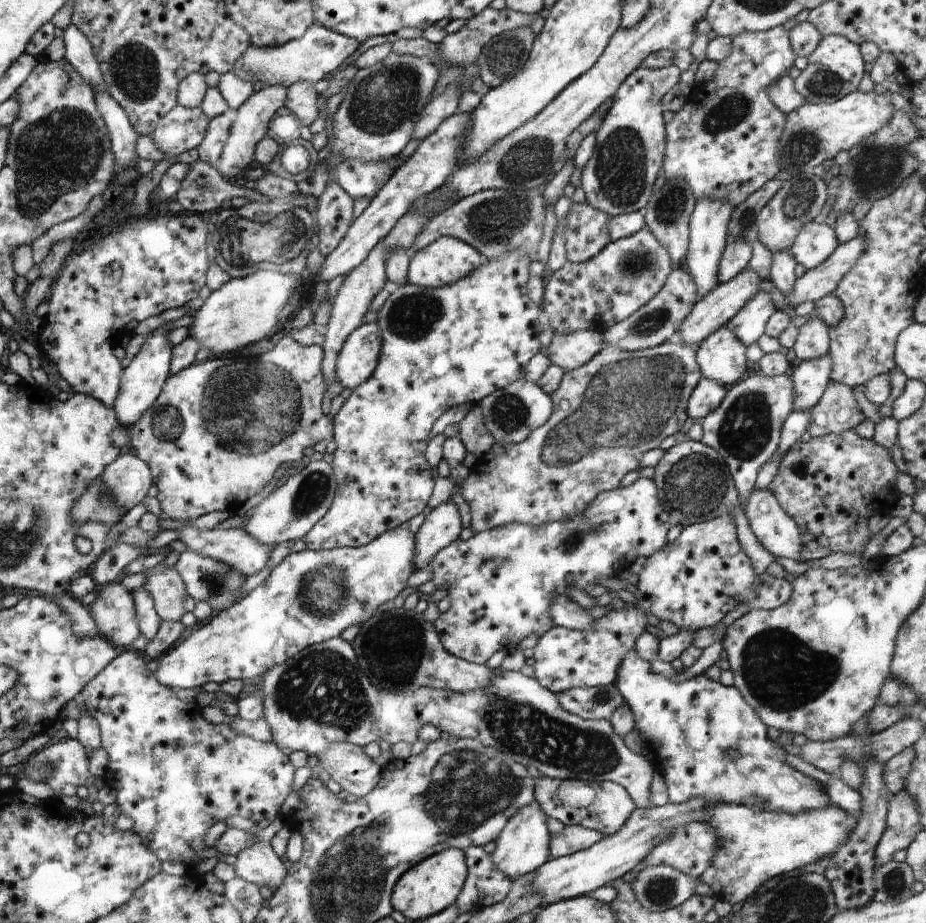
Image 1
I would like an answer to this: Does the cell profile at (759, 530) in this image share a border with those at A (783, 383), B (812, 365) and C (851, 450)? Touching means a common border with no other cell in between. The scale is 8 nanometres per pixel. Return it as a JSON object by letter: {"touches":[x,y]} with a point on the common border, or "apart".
{"A":{"touches":[747,497]},"B":"apart","C":{"touches":[790,518]}}

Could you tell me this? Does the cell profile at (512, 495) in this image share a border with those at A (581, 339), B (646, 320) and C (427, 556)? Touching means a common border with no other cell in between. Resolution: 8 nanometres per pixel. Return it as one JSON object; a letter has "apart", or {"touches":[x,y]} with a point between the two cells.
{"A":{"touches":[586,362]},"B":{"touches":[637,350]},"C":{"touches":[440,503]}}

